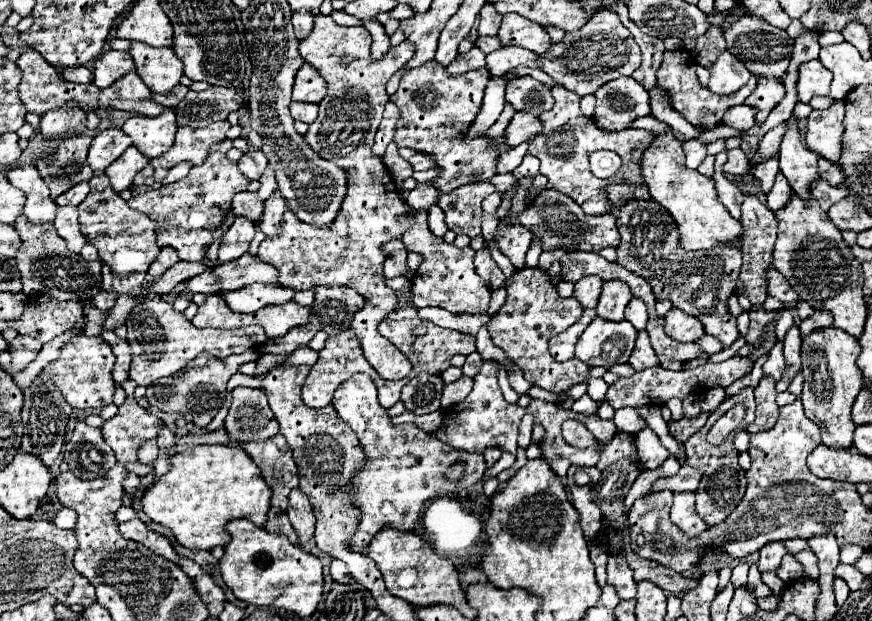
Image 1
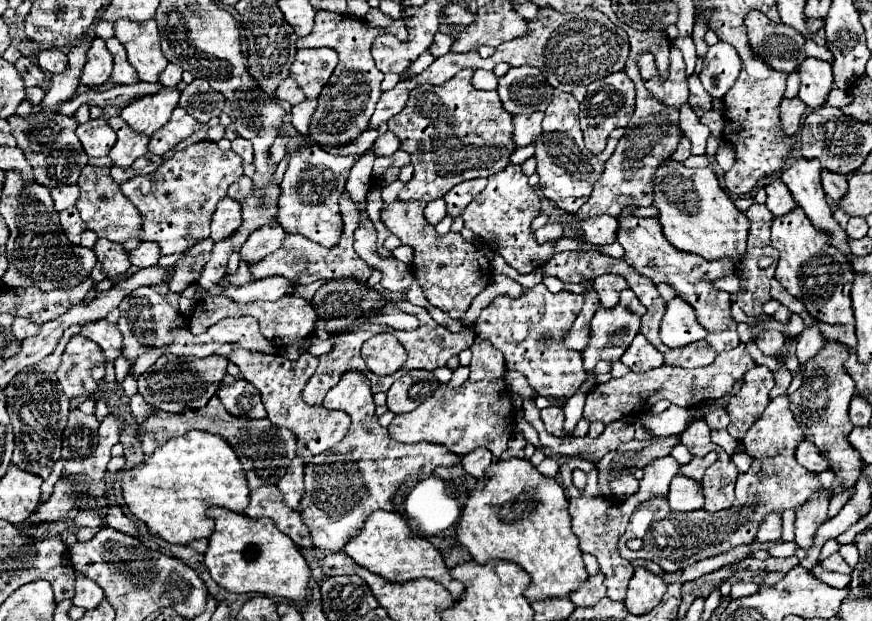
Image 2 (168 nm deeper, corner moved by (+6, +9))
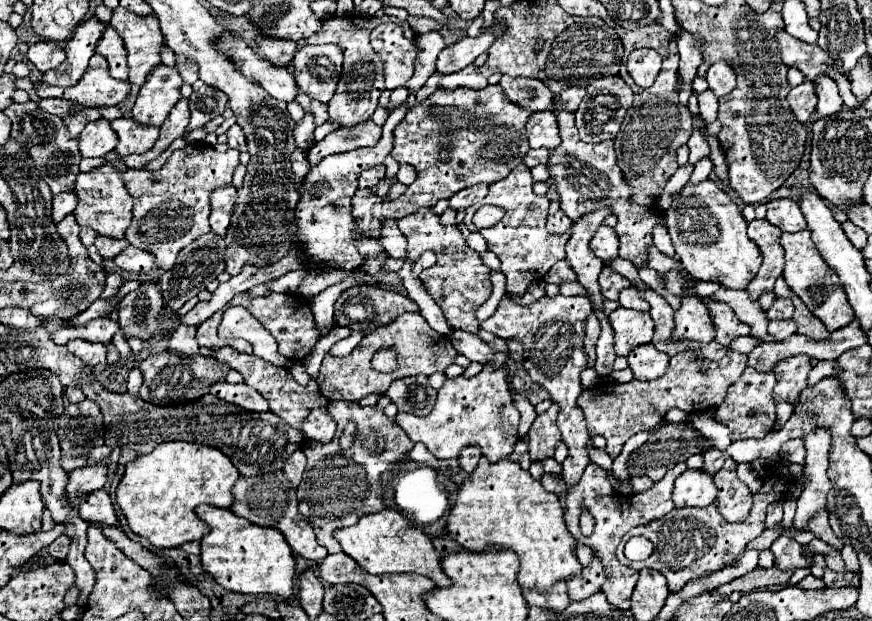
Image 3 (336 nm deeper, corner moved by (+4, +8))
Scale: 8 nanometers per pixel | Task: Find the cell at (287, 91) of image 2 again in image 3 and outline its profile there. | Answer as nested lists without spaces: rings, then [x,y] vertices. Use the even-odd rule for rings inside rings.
[[[226,34],[224,38],[218,40],[218,48],[228,54],[236,68],[252,82],[258,82],[266,88],[266,92],[282,102],[292,102],[296,100],[298,94],[298,84],[294,76],[286,68],[276,68],[264,58],[260,58],[252,48],[248,48],[242,38]]]

